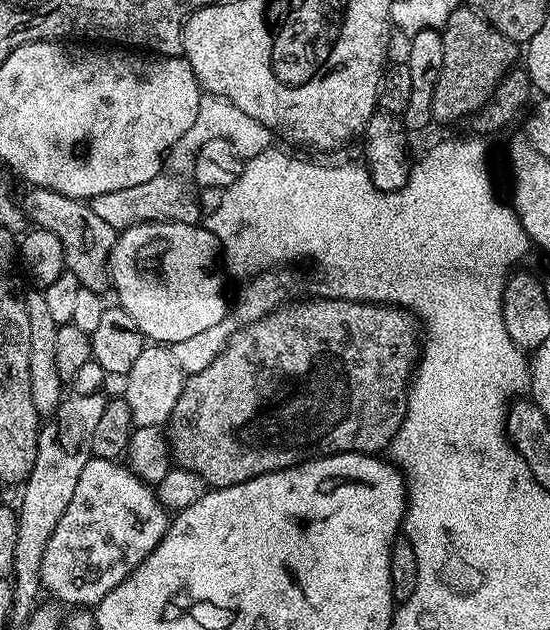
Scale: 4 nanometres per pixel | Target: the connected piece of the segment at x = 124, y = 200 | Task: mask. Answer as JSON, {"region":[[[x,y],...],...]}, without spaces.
{"region":[[[161,173],[141,185],[129,185],[125,189],[117,189],[113,193],[95,195],[89,201],[89,206],[97,217],[103,218],[108,225],[118,233],[129,229],[138,223],[184,223],[193,225],[199,223],[201,208],[198,194],[193,190],[190,182],[182,183],[175,175]]]}

